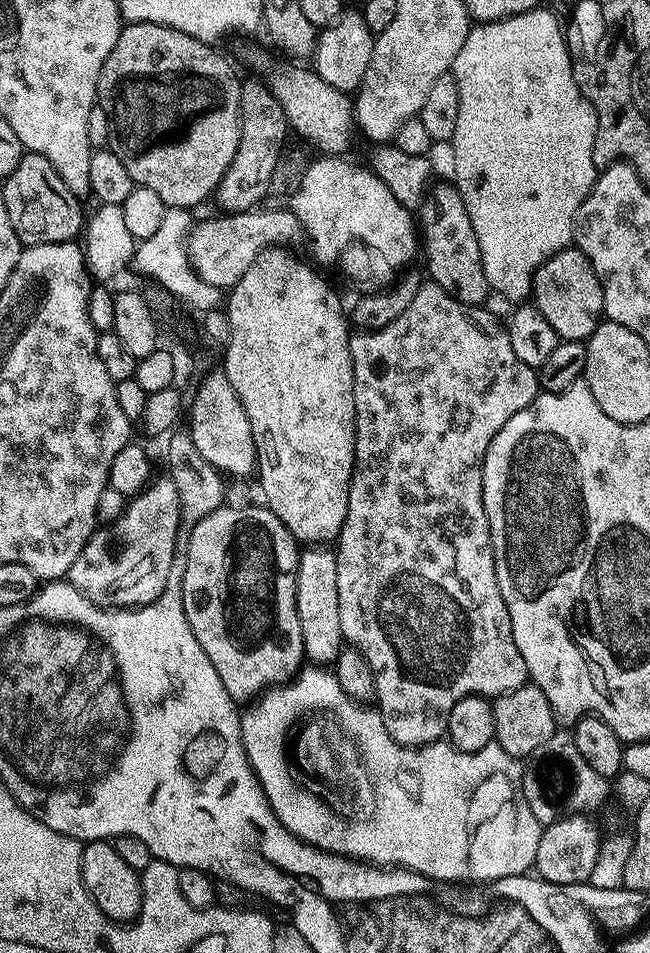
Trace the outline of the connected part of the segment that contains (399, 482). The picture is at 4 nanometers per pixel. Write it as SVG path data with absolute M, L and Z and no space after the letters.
M428 282L420 287L418 294L414 294L410 306L406 306L406 310L402 310L402 314L398 314L398 318L394 318L389 324L381 328L353 331L348 337L350 358L354 362L356 449L352 451L352 481L350 482L348 513L344 519L344 525L340 531L340 535L334 544L336 565L338 566L338 622L342 622L342 634L344 635L345 641L347 641L351 647L357 648L366 658L366 662L370 662L370 670L374 674L374 682L376 683L375 703L378 705L380 713L382 714L382 722L386 722L386 730L396 742L407 748L421 748L424 744L433 744L435 740L441 739L448 731L448 719L450 718L450 710L454 710L454 702L458 702L467 696L487 696L489 698L495 698L502 695L503 692L518 690L518 686L529 683L526 662L522 662L522 654L518 654L518 646L514 646L514 634L510 626L510 614L506 610L506 602L502 602L502 590L498 590L498 582L494 574L494 554L492 553L492 543L490 542L490 528L488 526L488 519L486 518L484 503L482 502L482 466L484 465L484 455L490 446L494 434L506 424L508 419L513 416L515 412L522 410L541 391L540 377L537 369L526 366L526 362L522 362L518 358L518 354L514 354L514 346L510 346L507 327L505 327L501 321L499 324L490 313L480 311L484 310L477 310L473 305L458 302L454 298L450 298L450 294L446 294L446 290L442 290L437 284Z

